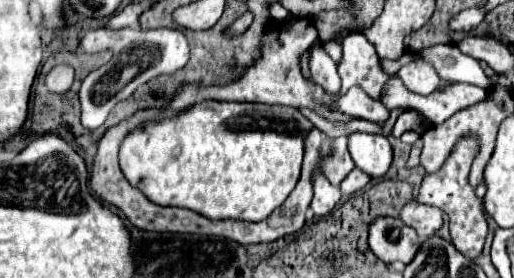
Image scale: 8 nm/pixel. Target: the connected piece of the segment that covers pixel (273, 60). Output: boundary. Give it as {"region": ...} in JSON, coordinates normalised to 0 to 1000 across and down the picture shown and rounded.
{"region":[[[572,61],[560,90],[545,90],[533,83],[529,104],[518,119],[518,133],[510,140],[510,205],[498,219],[498,234],[490,234],[471,284],[447,299],[447,306],[432,306],[432,313],[358,313],[331,371],[327,385],[362,385],[397,356],[412,356],[412,363],[463,363],[463,371],[518,371],[518,378],[564,378],[564,385],[599,385],[607,399],[619,399],[623,414],[630,414],[634,428],[673,428],[661,406],[638,399],[634,378],[654,371],[661,356],[661,342],[638,342],[626,327],[626,313],[599,299],[588,263],[584,263],[584,227],[580,205],[584,191],[591,191],[591,176],[599,176],[607,162],[607,147],[615,140],[615,97],[607,68],[580,68]]]}

